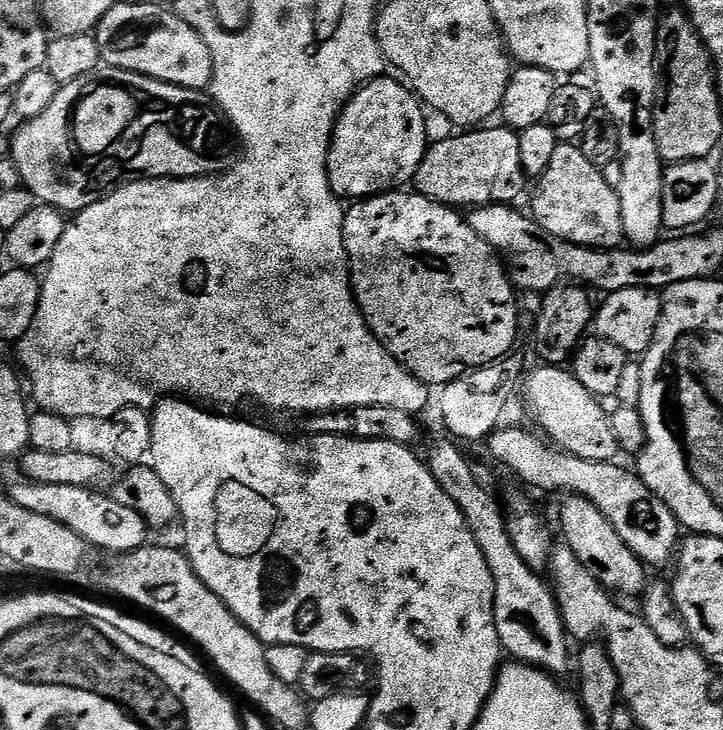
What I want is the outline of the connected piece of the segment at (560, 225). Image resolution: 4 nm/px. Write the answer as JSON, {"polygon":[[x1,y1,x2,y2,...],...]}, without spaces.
{"polygon":[[562,142,558,146,558,150,554,150,554,159,550,162,550,166,546,166,546,170,535,181,536,193,532,196,531,215,534,217,537,224,544,228,550,234,554,234,558,238,562,238,571,244,580,244,583,248,603,248,605,250,610,248,619,248,625,243,624,231,622,230,622,206,620,205,620,193,610,188,603,177,601,169,594,166,594,162,590,162,590,158,586,158,586,154,582,154,582,150,575,144,568,144]]}

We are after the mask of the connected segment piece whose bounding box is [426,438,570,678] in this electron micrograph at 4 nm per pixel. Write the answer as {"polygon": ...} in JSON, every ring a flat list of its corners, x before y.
{"polygon":[[445,439,429,442,426,463,430,474,434,474,434,482,438,482,438,486,446,490,446,495,454,498,458,510,462,510,462,518,470,534,474,534,474,542,478,542,478,550,482,550,486,566,490,566,490,578,494,578,494,622,501,649,507,655,509,652,513,661,531,664,557,678,563,677,563,672,570,668,570,637,560,616,560,607,556,604,555,591,549,581,545,577,544,581,537,569,526,566,522,554,514,550,501,501,499,504,480,485,471,462,460,453,461,445,455,439]]}

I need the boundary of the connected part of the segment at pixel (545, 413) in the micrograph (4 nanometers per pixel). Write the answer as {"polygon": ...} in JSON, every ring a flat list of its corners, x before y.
{"polygon":[[539,367,533,372,531,369,522,380,524,400,528,403,533,418,540,423,539,431,559,451,566,452,569,456,599,464,615,461,621,451,618,438,614,438,609,409,606,410,600,405,603,404,601,397,590,394,590,390,586,390,586,386,582,386,582,382,578,382,578,378,572,375,567,367]]}

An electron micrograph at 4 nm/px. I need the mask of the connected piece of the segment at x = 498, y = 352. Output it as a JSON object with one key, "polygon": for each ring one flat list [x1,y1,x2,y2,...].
{"polygon":[[397,190,378,196,370,196,353,203,352,208,349,207,345,211,344,241,346,242,346,254,348,255,348,267,352,274,352,291,357,304,360,305,360,313,364,315,364,321,368,324,369,330,380,339,385,350,411,376,418,378,422,383,429,386,435,386,435,384,436,386,443,386,462,378,477,368,484,368,497,360,503,359,517,347,515,346,516,327,520,324,519,318,516,317,517,293,514,291,514,285,501,257,469,226,467,219,457,209,409,192,408,190]]}

